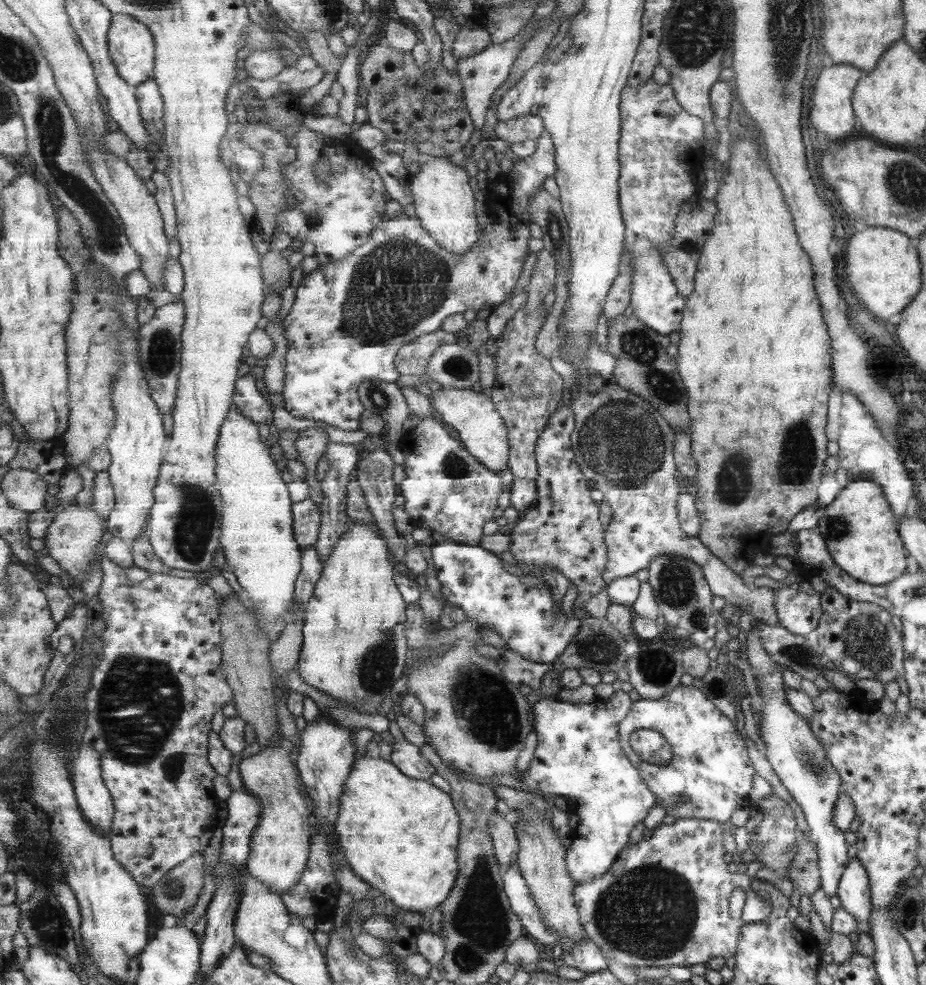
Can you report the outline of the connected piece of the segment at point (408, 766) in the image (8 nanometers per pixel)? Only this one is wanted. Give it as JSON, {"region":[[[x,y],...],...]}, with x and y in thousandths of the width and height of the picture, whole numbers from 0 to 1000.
{"region":[[[422,724],[420,728],[421,743],[427,749],[423,757],[422,773],[429,780],[433,780],[440,788],[448,792],[461,792],[470,786],[470,778],[455,766],[452,758],[446,757],[433,744],[429,729]]]}

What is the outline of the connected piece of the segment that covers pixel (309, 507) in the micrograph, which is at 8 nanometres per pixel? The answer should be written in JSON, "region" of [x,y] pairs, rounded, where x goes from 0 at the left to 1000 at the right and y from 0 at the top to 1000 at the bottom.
{"region":[[[338,508],[317,510],[317,542],[326,558],[342,553],[347,530],[346,514]]]}

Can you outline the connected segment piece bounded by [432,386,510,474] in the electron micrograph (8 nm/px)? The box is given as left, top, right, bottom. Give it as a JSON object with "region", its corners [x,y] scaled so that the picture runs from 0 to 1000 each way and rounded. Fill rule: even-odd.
{"region":[[[478,393],[467,398],[467,411],[475,424],[486,430],[497,442],[501,454],[521,468],[530,478],[541,481],[551,475],[551,442],[546,427],[539,420],[531,404],[511,395],[487,395]]]}

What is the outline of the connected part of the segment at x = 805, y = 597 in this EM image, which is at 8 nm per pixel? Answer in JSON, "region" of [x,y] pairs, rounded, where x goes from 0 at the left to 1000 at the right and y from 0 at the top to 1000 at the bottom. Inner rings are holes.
{"region":[[[871,588],[837,600],[836,605],[840,635],[850,642],[867,646],[882,638],[888,623],[886,602],[874,594]]]}

